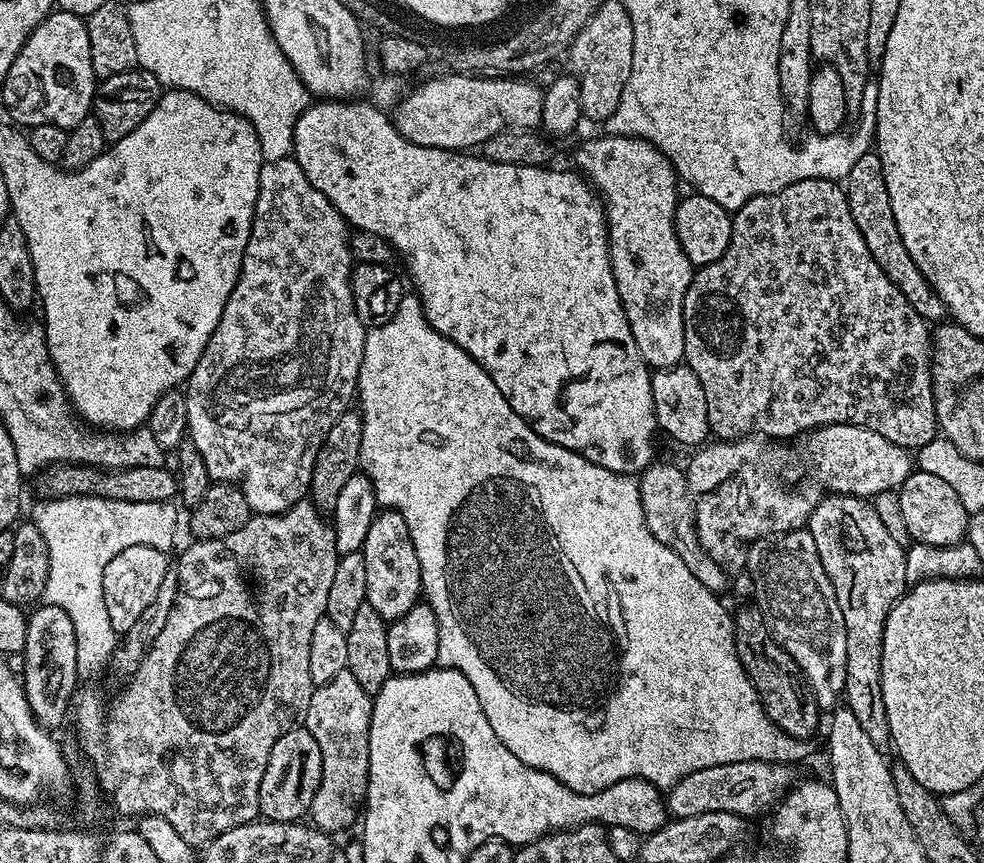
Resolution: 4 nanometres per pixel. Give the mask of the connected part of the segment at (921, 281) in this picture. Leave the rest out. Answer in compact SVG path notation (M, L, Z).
M869 150L854 162L854 170L850 170L846 181L846 191L850 202L850 214L862 234L862 242L866 242L866 250L878 262L882 274L890 278L890 282L914 306L914 310L926 322L940 322L945 319L946 309L942 298L932 289L930 282L918 270L914 258L910 258L910 250L902 242L902 234L898 234L898 222L894 222L894 210L890 206L890 194L886 190L886 178L882 174L882 162L875 151Z

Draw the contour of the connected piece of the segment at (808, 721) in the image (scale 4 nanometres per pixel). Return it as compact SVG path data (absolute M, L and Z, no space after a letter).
M748 602L745 608L735 609L732 625L738 662L742 662L742 670L746 670L748 681L754 686L774 726L781 728L795 740L815 737L816 727L819 726L822 716L821 709L817 708L812 689L809 688L794 658L790 658L788 651L772 636L762 610L756 607L755 603Z

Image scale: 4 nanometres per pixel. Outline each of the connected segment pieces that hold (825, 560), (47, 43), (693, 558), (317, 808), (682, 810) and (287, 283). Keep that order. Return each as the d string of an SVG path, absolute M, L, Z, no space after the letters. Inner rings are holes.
M825 495L810 514L806 530L814 538L818 558L822 562L824 573L834 586L834 594L842 610L842 622L846 622L846 682L843 699L846 701L846 707L854 710L854 718L858 718L862 730L866 730L870 742L874 742L874 746L882 750L887 749L891 736L890 726L886 722L886 704L882 702L882 682L880 681L882 634L890 610L904 595L908 584L904 557L905 545L894 542L892 535L886 531L886 526L882 526L878 514L874 514L871 503L858 496Z
M53 10L26 38L2 82L7 119L16 126L53 124L73 128L93 111L97 87L85 17Z
M653 462L639 473L638 483L640 485L640 497L642 498L642 514L646 518L646 526L662 546L670 546L682 562L686 562L686 567L690 569L690 574L706 586L706 590L717 594L723 593L723 588L730 580L729 573L722 571L718 562L710 558L710 554L704 552L698 538L696 529L696 505L692 502L692 495L688 489L688 477L683 467L675 468L672 464L659 464Z
M348 671L330 678L330 682L313 687L310 706L302 717L303 727L314 734L314 742L318 742L318 750L322 750L322 782L318 786L318 794L314 794L314 802L310 809L310 820L322 832L337 834L344 832L352 823L357 823L362 812L362 805L368 795L368 759L370 758L370 718L372 717L373 697Z
M751 760L750 762L730 762L718 766L706 766L706 770L698 770L686 778L673 784L666 792L666 808L673 817L690 818L694 814L710 814L711 812L729 812L735 816L751 818L759 814L763 808L771 809L793 787L793 769L786 764L772 764L768 760Z
M292 156L265 160L258 174L258 198L254 206L254 218L248 245L244 251L244 261L240 267L240 277L226 302L226 310L222 310L222 318L202 354L198 358L198 366L194 366L191 376L186 381L186 410L188 411L187 435L194 442L198 454L202 454L202 462L206 462L206 470L213 481L235 484L246 494L246 502L253 513L262 516L279 516L290 506L305 499L312 486L312 471L318 458L318 450L330 434L330 426L338 422L342 413L349 411L351 402L357 395L356 379L360 373L360 363L364 353L364 323L354 310L352 297L352 281L350 279L354 267L354 257L350 247L350 225L344 215L332 205L326 197L302 174L302 166Z

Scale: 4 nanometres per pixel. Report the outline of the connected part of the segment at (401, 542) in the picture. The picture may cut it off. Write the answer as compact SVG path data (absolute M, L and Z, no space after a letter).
M391 510L381 511L370 526L363 546L366 558L366 602L382 614L386 621L397 620L406 614L422 596L420 586L420 554L414 550L410 530L402 514Z

